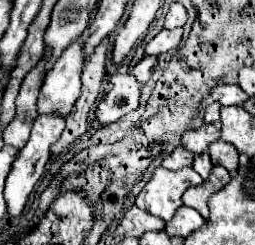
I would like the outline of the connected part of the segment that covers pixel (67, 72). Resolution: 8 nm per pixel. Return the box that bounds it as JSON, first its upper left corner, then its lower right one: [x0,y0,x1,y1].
[38,39,84,117]

